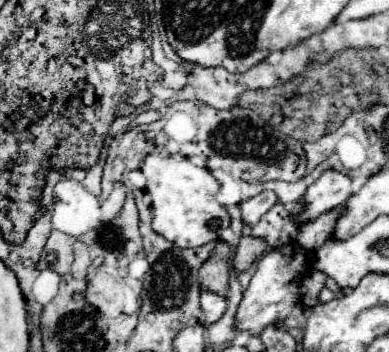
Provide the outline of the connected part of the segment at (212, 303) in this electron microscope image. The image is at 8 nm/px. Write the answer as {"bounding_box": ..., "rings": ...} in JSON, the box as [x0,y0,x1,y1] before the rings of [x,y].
{"bounding_box":[200,292,226,324],"rings":[[[202,292],[200,294],[200,308],[206,316],[206,322],[212,324],[212,322],[222,318],[222,314],[226,310],[226,298],[218,296],[218,294],[212,294],[212,292]]]}

